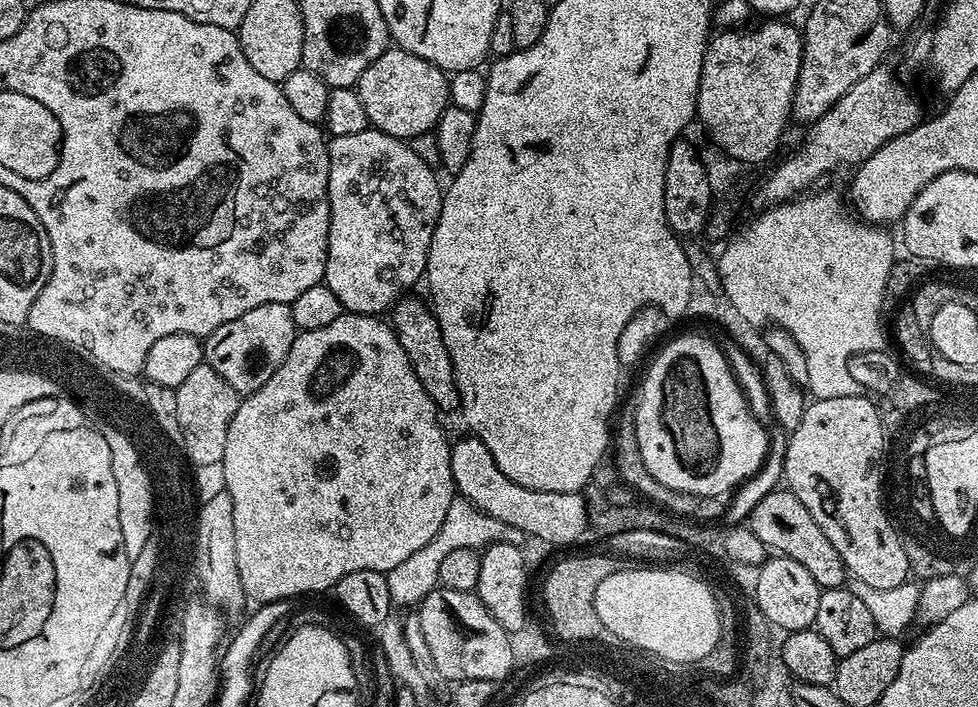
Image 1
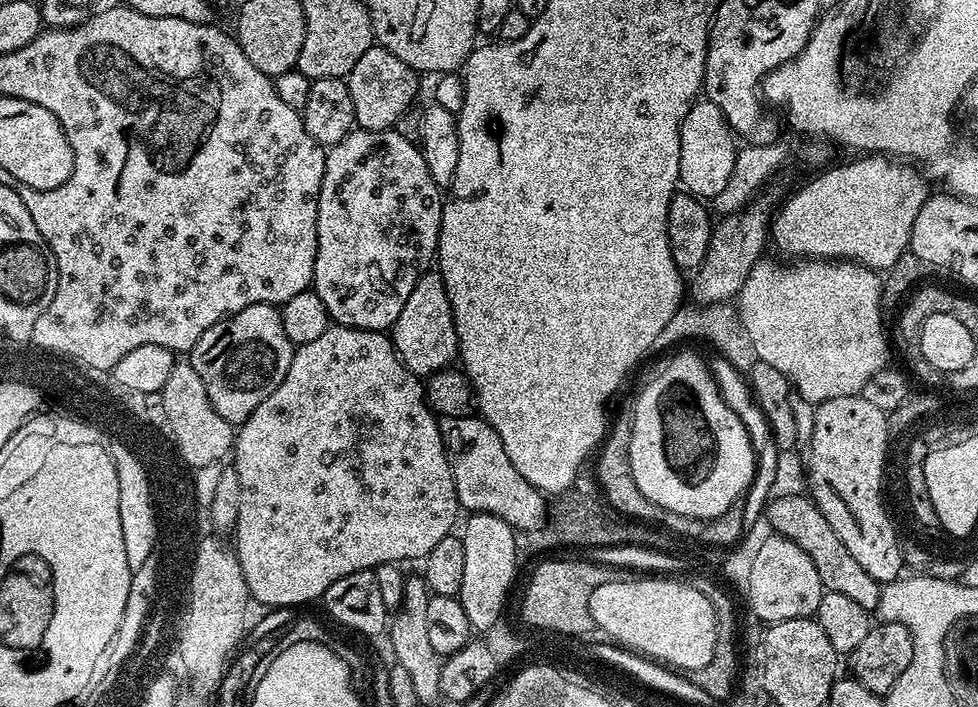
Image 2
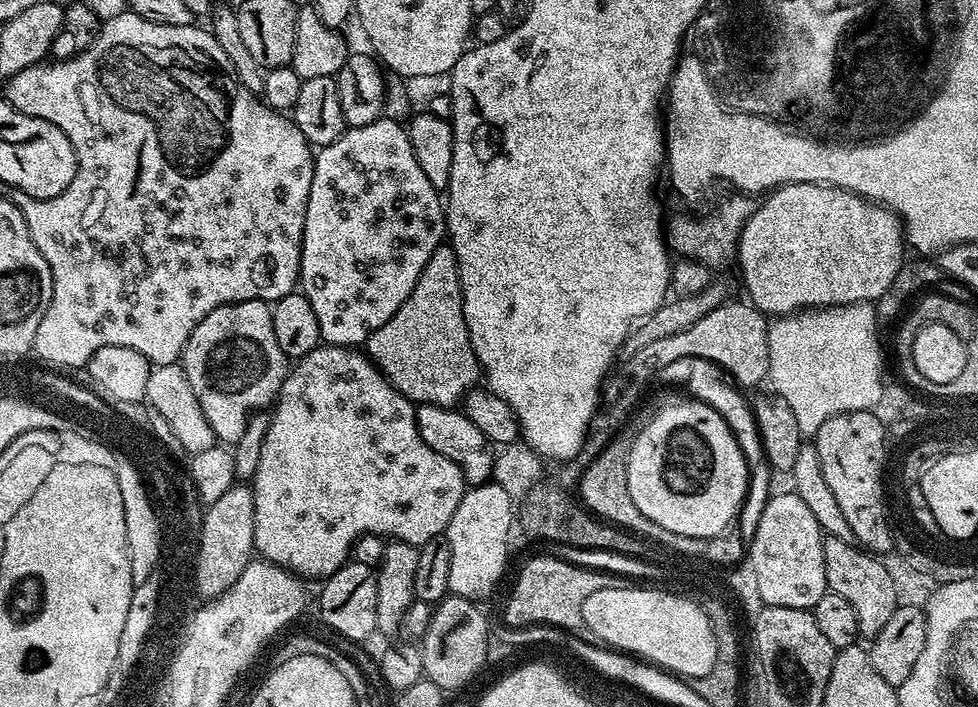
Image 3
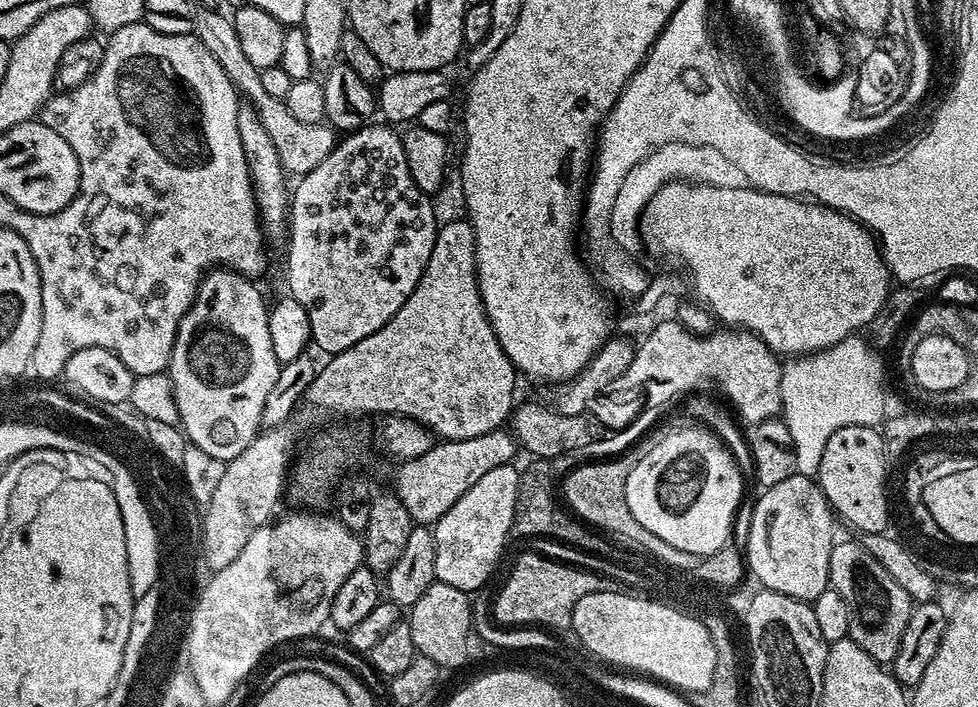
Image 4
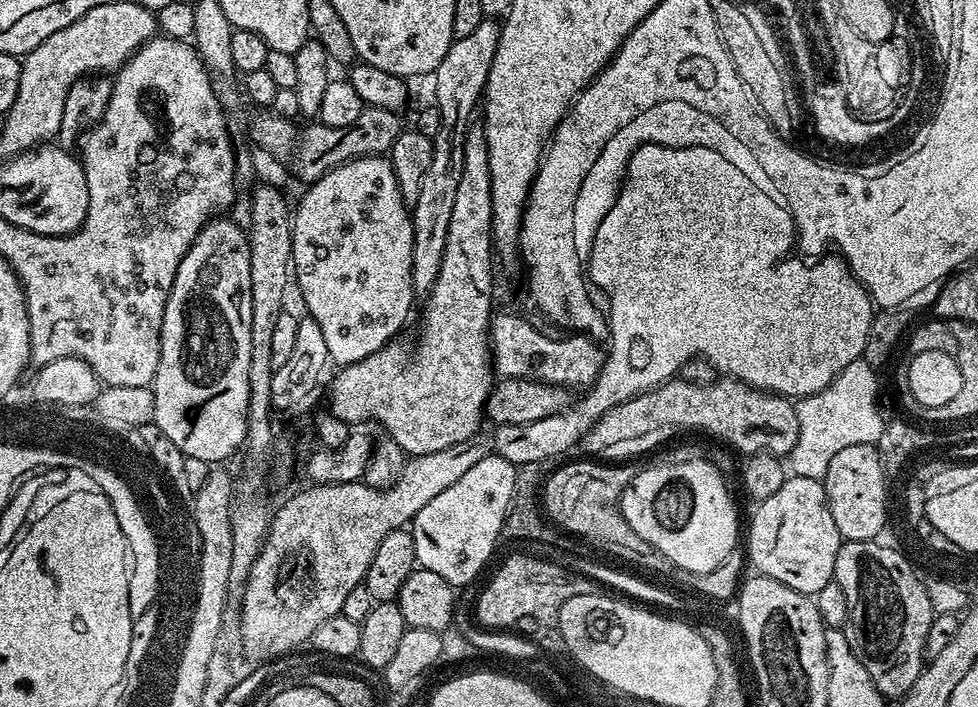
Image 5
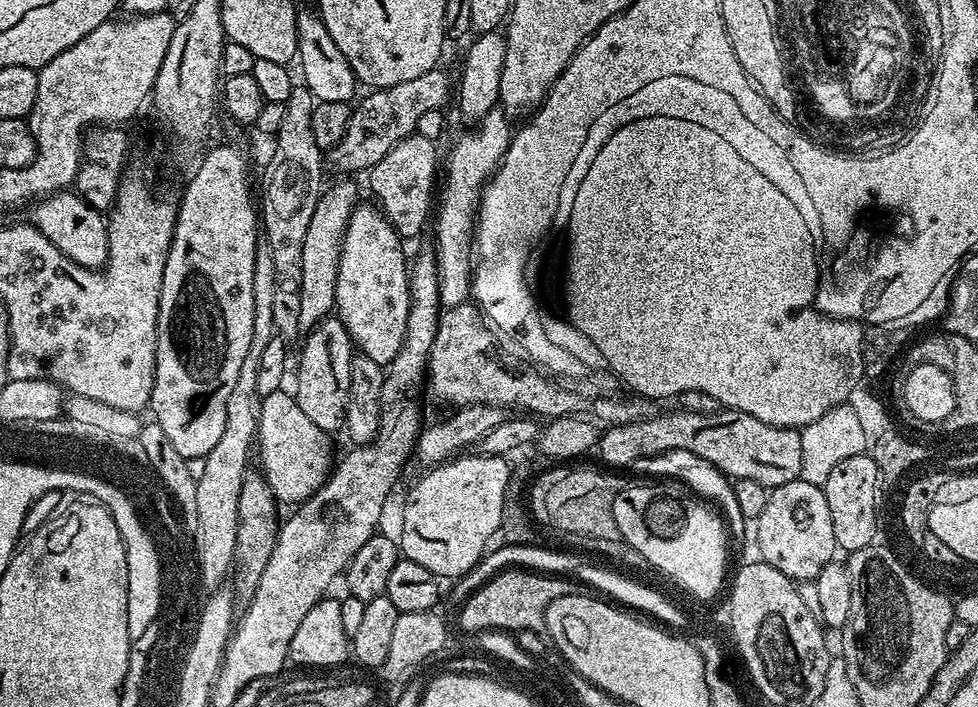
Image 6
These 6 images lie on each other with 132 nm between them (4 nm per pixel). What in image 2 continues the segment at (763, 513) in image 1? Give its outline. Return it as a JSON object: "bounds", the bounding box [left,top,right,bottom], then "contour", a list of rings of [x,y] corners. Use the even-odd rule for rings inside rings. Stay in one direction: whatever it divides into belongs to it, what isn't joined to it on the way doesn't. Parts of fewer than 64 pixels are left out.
{"bounds":[766,495,881,614],"contour":[[[807,495],[780,496],[769,499],[766,505],[766,517],[777,536],[785,536],[798,550],[806,550],[810,554],[810,562],[814,562],[814,570],[818,570],[818,578],[822,578],[822,586],[829,592],[846,594],[853,602],[858,602],[870,614],[875,613],[880,601],[881,581],[870,578],[860,563],[850,555],[850,550],[842,546],[842,538],[834,534],[830,522],[818,510],[818,506]]]}

